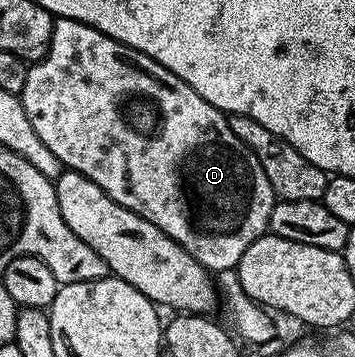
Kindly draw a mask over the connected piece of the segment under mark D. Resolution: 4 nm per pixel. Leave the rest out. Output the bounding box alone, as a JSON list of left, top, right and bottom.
[19,18,275,273]

